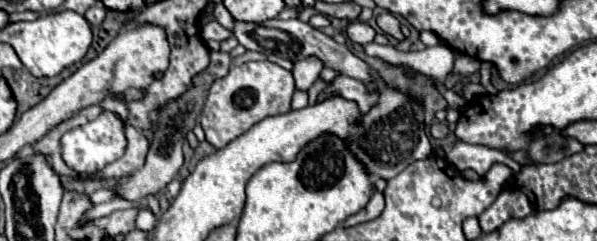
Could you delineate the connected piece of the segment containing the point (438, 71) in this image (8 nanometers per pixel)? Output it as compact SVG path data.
M370 42L364 48L370 56L378 56L384 62L416 68L418 72L422 72L424 76L434 80L434 86L438 88L438 92L448 102L448 108L454 108L454 110L464 110L466 108L468 102L462 96L458 96L456 92L452 92L444 86L444 80L454 66L454 52L448 46L438 44L438 46L432 46L432 48L424 48L420 52L398 52L392 46L378 46L378 44Z

